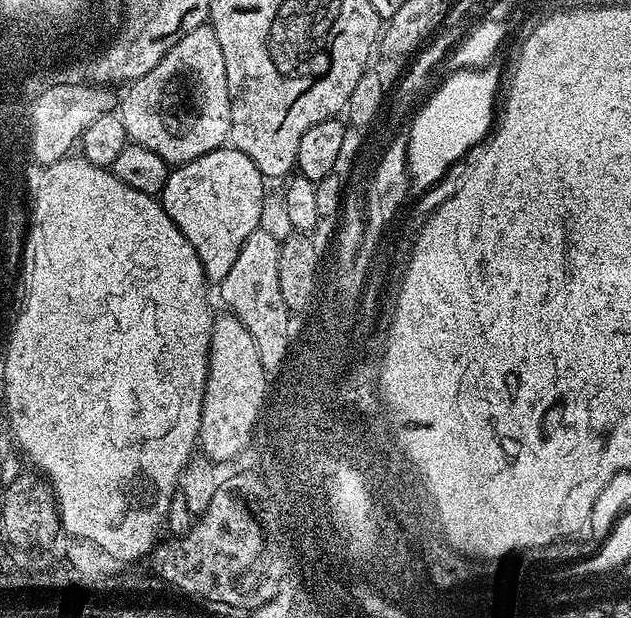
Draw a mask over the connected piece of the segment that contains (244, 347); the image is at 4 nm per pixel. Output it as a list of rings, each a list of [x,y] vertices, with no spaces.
[[[231,314],[223,315],[217,315],[212,325],[208,377],[202,402],[204,422],[200,425],[198,448],[214,463],[224,466],[228,464],[227,460],[245,455],[244,443],[260,407],[262,384],[259,372],[266,361],[258,356],[248,333],[240,326],[240,319]]]

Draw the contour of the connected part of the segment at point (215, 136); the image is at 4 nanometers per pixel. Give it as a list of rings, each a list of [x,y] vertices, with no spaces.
[[[211,23],[198,26],[198,30],[190,30],[182,42],[178,42],[142,78],[133,80],[127,85],[128,92],[118,104],[118,115],[122,118],[122,126],[126,126],[129,141],[146,146],[146,150],[154,150],[169,164],[179,166],[194,162],[194,158],[202,158],[202,154],[210,154],[215,148],[225,147],[232,134],[232,99],[226,82],[226,58],[222,58],[222,46],[218,46],[218,34],[214,34]]]

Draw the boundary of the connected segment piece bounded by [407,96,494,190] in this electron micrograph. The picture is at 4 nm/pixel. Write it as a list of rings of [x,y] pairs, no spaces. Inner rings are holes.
[[[436,96],[436,100],[432,100],[432,104],[421,112],[415,126],[408,132],[413,139],[407,162],[411,183],[423,190],[431,188],[434,182],[443,178],[450,166],[454,166],[456,156],[460,156],[460,152],[464,152],[464,148],[468,148],[468,144],[472,144],[472,140],[484,132],[490,123],[490,110],[493,108],[494,100],[446,100],[446,96]],[[430,140],[434,146],[426,146]]]

